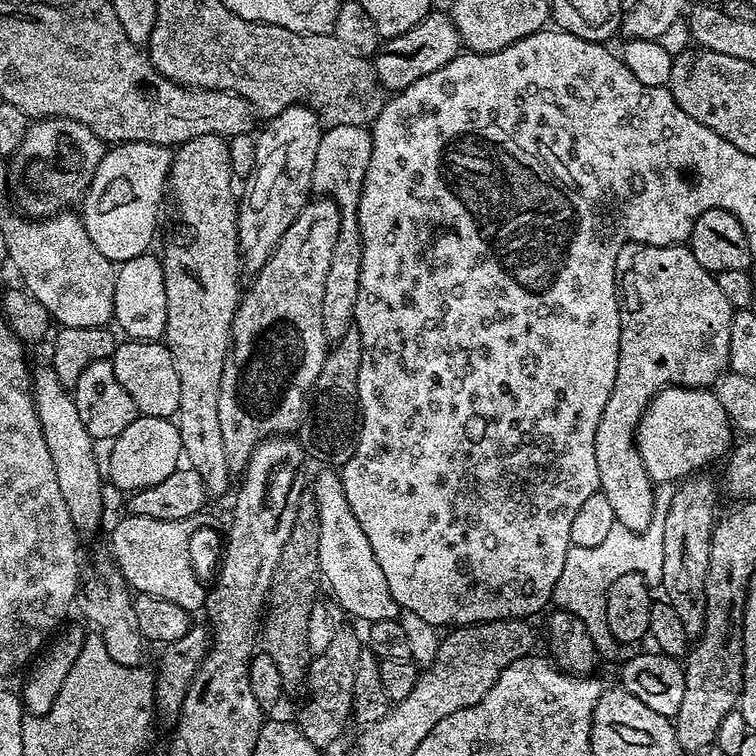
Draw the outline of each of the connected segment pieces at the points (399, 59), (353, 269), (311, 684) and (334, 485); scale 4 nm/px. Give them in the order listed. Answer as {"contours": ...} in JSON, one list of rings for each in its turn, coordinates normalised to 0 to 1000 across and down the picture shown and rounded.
{"contours":[[[[581,13],[566,17],[553,34],[537,40],[537,45],[520,48],[507,54],[505,62],[495,75],[497,104],[513,119],[528,119],[553,108],[553,103],[563,103],[563,98],[574,98],[574,93],[585,93],[590,82],[610,73],[608,46],[601,34],[597,20],[587,21]]],[[[483,165],[430,168],[423,177],[421,188],[421,205],[415,209],[415,230],[413,231],[414,255],[440,265],[450,274],[450,303],[447,320],[442,325],[442,341],[437,347],[437,362],[431,362],[431,389],[426,394],[426,431],[431,447],[443,452],[458,442],[460,434],[467,433],[471,422],[471,401],[474,399],[474,373],[479,357],[479,331],[481,323],[476,319],[476,300],[474,299],[474,267],[481,245],[484,220],[489,220],[492,202],[492,176]]],[[[446,824],[442,829],[442,844],[437,844],[437,854],[431,854],[429,862],[419,862],[411,869],[405,896],[405,911],[407,910],[407,927],[402,938],[389,948],[393,963],[399,966],[405,976],[417,989],[433,992],[444,978],[455,968],[455,962],[466,952],[466,925],[468,923],[468,892],[474,886],[474,870],[479,861],[479,847],[471,843],[471,836],[460,825]]],[[[439,619],[422,620],[410,649],[417,656],[422,688],[422,749],[427,769],[434,770],[448,799],[466,815],[488,825],[495,821],[522,820],[530,803],[516,786],[505,751],[495,738],[488,712],[480,706],[474,688],[458,661],[451,628]]]]}

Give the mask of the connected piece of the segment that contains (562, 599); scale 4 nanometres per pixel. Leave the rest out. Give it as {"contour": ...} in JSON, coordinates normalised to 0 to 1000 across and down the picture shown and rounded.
{"contour":[[[880,639],[866,647],[868,671],[862,675],[860,690],[851,704],[836,704],[828,696],[813,693],[807,696],[807,706],[802,706],[791,722],[758,722],[749,733],[749,745],[743,749],[743,759],[730,782],[730,799],[742,810],[753,810],[775,828],[780,849],[788,856],[790,869],[795,874],[821,872],[823,853],[807,839],[807,828],[802,823],[802,791],[807,775],[823,765],[823,759],[849,759],[852,769],[860,775],[872,774],[876,765],[876,712],[881,706],[881,680],[886,680],[886,664],[892,659],[896,642]]]}

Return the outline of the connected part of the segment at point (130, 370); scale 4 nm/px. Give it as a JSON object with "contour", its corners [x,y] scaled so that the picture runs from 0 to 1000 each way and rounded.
{"contour":[[[169,447],[155,454],[147,478],[156,507],[160,508],[161,516],[167,516],[167,521],[172,521],[184,549],[231,552],[241,511],[235,505],[235,489],[230,489],[230,474],[221,454]]]}

